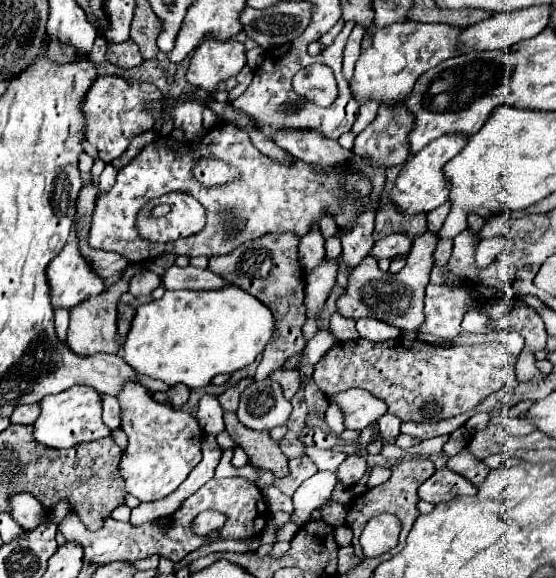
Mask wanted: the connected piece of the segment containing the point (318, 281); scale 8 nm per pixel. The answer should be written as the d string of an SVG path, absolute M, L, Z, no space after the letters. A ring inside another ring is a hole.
M325 257L325 261L321 261L321 265L317 265L317 269L313 269L313 273L309 273L307 277L307 287L305 287L305 307L307 307L307 317L315 317L319 315L321 307L325 305L331 287L337 281L337 271L339 271L339 263L329 261Z

